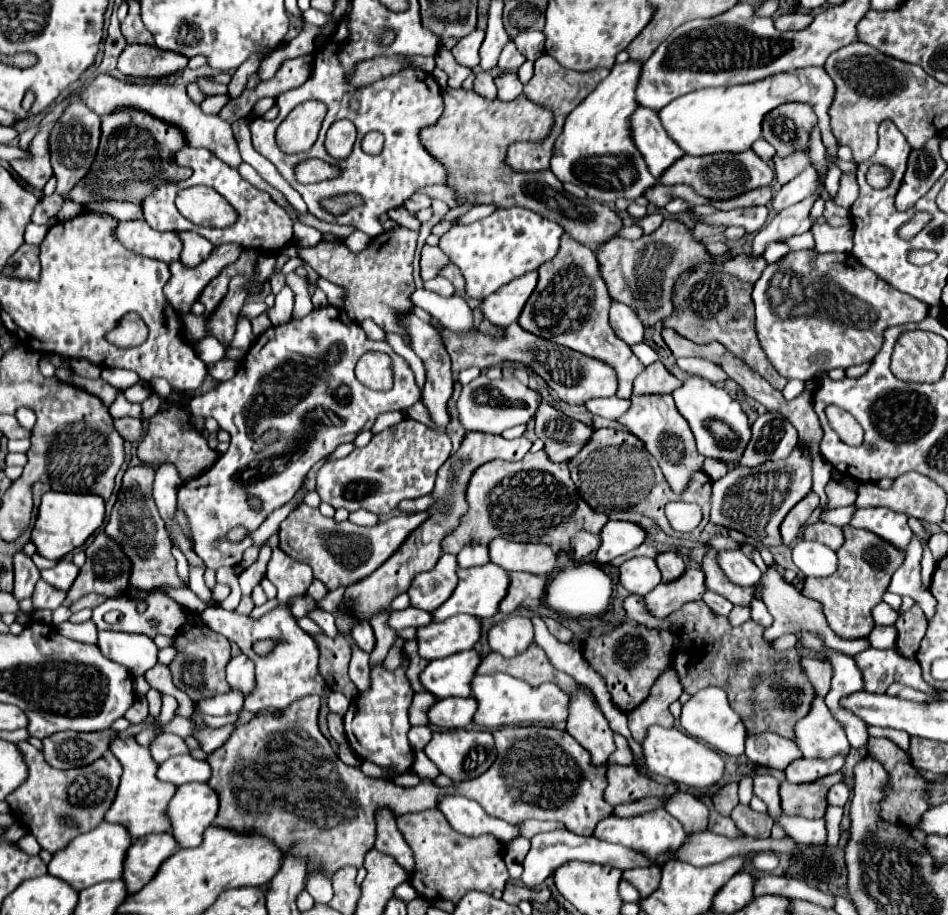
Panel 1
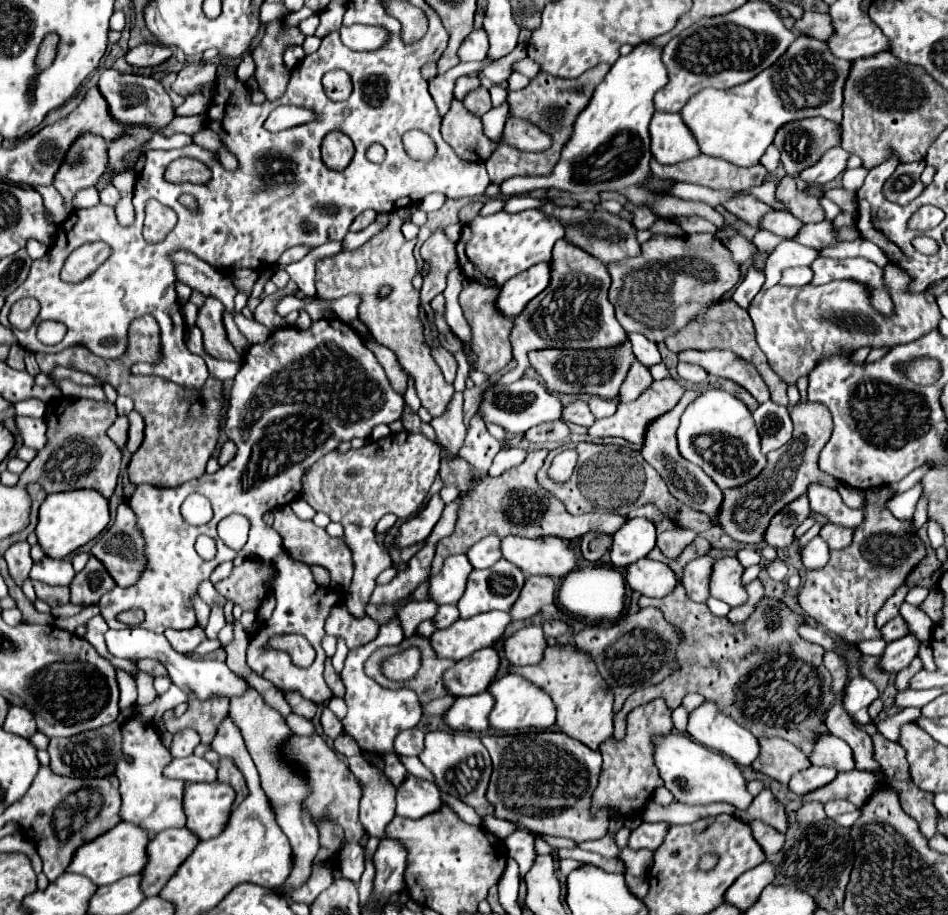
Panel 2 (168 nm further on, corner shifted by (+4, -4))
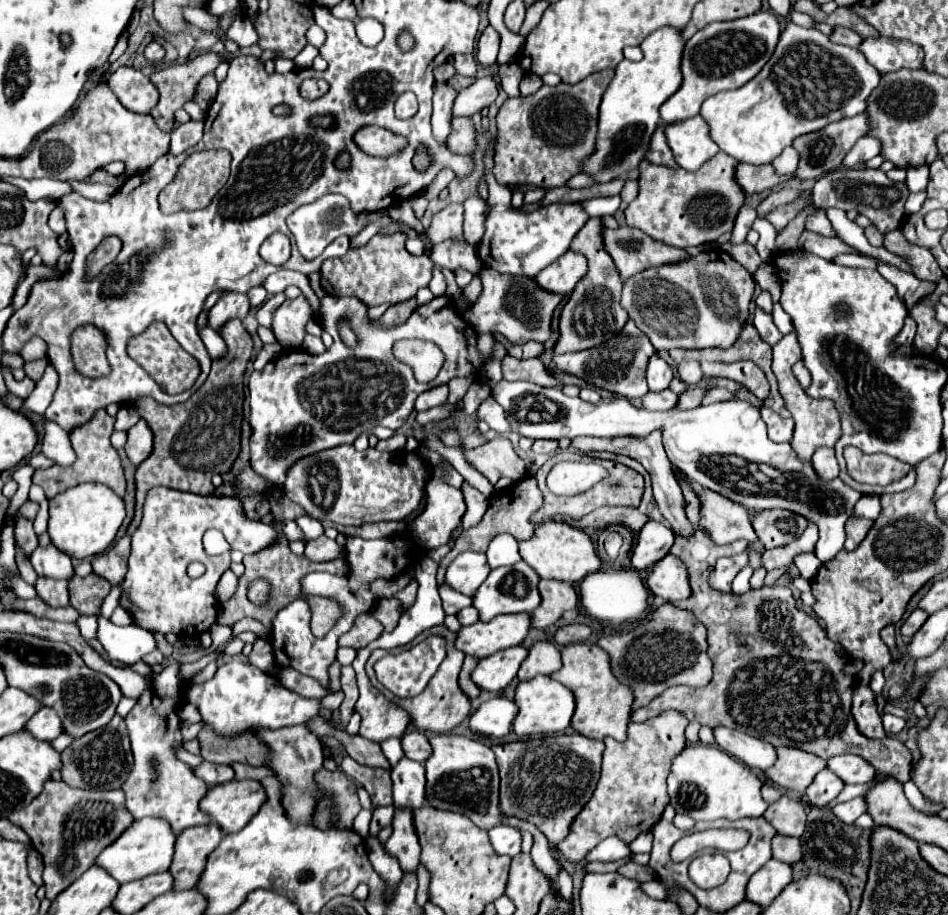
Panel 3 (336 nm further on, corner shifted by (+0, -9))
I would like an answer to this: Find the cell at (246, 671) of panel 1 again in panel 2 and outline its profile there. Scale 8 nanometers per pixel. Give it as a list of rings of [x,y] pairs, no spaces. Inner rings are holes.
[[[254,686],[246,688],[246,692],[242,696],[234,696],[234,700],[230,700],[230,716],[236,722],[236,726],[242,730],[246,748],[248,748],[248,752],[250,752],[250,756],[260,772],[262,790],[266,792],[274,812],[276,812],[276,822],[290,840],[292,872],[282,888],[274,888],[276,894],[288,896],[288,892],[292,892],[294,888],[300,888],[310,878],[312,862],[320,852],[318,830],[312,824],[308,812],[304,812],[304,808],[302,808],[302,800],[308,796],[308,782],[304,778],[300,778],[298,772],[290,764],[284,764],[280,754],[278,754],[278,746],[284,740],[288,740],[292,736],[292,732],[284,724],[284,716],[278,714],[272,706],[268,706],[266,700],[262,698],[262,694]]]

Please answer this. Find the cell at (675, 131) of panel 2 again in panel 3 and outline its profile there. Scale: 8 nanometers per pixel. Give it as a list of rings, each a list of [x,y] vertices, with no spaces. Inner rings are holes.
[[[700,115],[666,125],[666,139],[674,153],[674,159],[686,171],[700,169],[720,151],[710,137],[710,127]]]

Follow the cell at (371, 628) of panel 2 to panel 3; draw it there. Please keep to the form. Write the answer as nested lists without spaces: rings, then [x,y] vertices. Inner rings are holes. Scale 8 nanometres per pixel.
[[[364,613],[356,619],[354,627],[340,637],[340,645],[342,647],[354,647],[354,649],[362,649],[366,647],[370,641],[374,641],[380,633],[384,631],[382,623],[378,619],[374,619],[370,613]]]

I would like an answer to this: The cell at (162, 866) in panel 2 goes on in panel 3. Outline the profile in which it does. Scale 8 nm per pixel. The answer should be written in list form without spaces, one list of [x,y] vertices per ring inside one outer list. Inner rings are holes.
[[[214,821],[198,827],[184,829],[176,841],[176,853],[170,867],[174,875],[174,889],[192,889],[196,887],[208,855],[218,847],[224,833],[214,825]]]

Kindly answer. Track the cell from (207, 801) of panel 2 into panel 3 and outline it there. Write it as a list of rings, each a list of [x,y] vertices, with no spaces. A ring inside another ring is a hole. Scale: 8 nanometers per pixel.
[[[232,779],[228,783],[210,787],[200,807],[226,833],[236,833],[248,825],[264,801],[266,791],[260,781]]]

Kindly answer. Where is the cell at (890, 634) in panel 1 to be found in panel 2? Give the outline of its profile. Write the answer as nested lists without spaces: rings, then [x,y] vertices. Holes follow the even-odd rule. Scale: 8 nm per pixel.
[[[896,616],[896,618],[892,618],[890,622],[886,622],[886,624],[880,628],[880,632],[882,632],[882,640],[884,640],[884,642],[894,642],[894,640],[900,640],[902,636],[906,636],[906,634],[908,634],[908,628],[906,628],[902,616]]]

